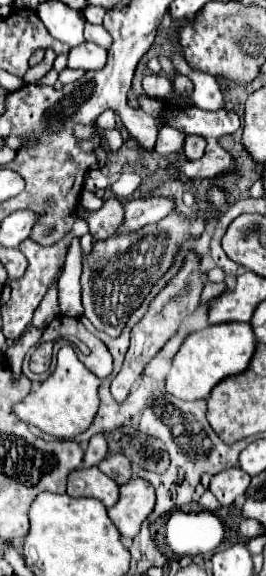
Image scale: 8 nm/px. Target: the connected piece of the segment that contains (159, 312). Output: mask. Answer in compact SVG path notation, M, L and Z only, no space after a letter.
M188 251L184 265L180 267L180 271L166 283L166 287L154 297L154 301L148 307L148 313L132 327L130 331L130 347L126 351L126 359L124 365L120 369L120 373L116 375L116 379L110 385L110 391L114 395L114 399L120 403L128 397L132 383L138 379L138 375L144 371L144 367L150 363L150 359L164 347L164 343L178 331L180 321L194 313L196 307L200 305L200 293L202 293L202 267L200 267L200 257L194 251Z

